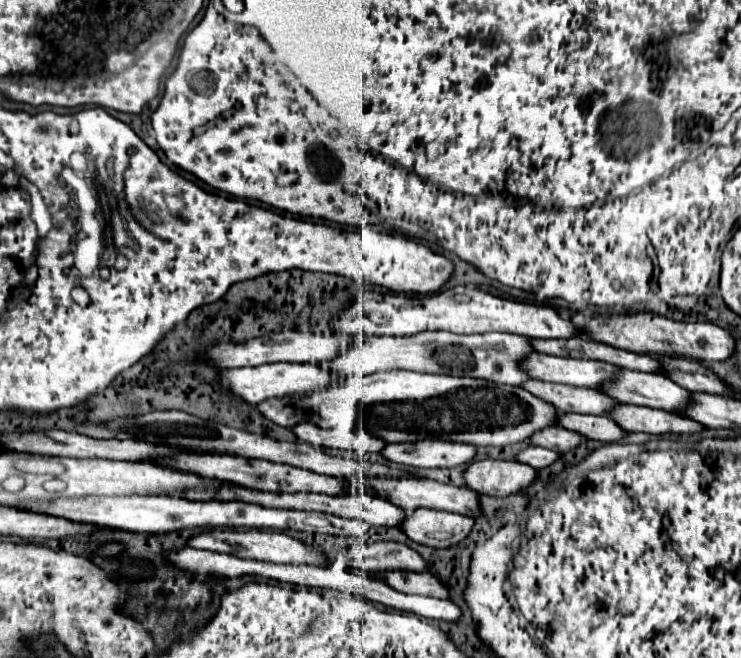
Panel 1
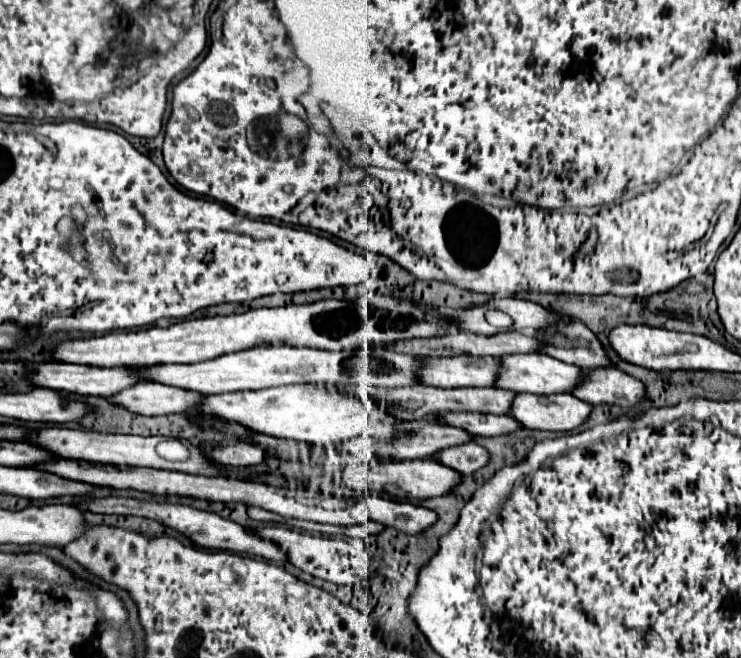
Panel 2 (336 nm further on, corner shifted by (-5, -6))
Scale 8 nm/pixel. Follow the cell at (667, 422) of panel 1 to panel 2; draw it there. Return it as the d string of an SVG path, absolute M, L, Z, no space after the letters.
M519 394L509 414L531 430L571 432L577 430L591 416L591 412L593 406L573 394Z

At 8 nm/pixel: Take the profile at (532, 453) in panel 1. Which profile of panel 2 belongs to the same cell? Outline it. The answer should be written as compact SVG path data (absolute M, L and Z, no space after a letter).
M471 442L471 444L463 444L463 446L455 446L455 448L447 448L447 450L439 452L437 460L467 476L467 474L475 474L479 468L487 466L491 460L491 454L483 446Z

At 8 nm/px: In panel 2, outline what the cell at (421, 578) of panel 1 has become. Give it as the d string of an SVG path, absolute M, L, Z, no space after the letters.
M283 526L277 528L261 528L257 530L263 538L267 540L277 540L287 548L287 556L291 556L291 564L321 578L329 580L333 584L357 584L367 580L369 576L369 554L365 548L359 548L347 540L337 540L337 538L323 538L323 536L309 536L301 534Z

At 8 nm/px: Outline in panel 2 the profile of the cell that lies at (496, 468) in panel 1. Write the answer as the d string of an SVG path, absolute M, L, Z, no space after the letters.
M403 460L403 464L367 466L367 490L385 490L399 498L439 498L447 496L457 484L461 484L461 474L435 460Z

